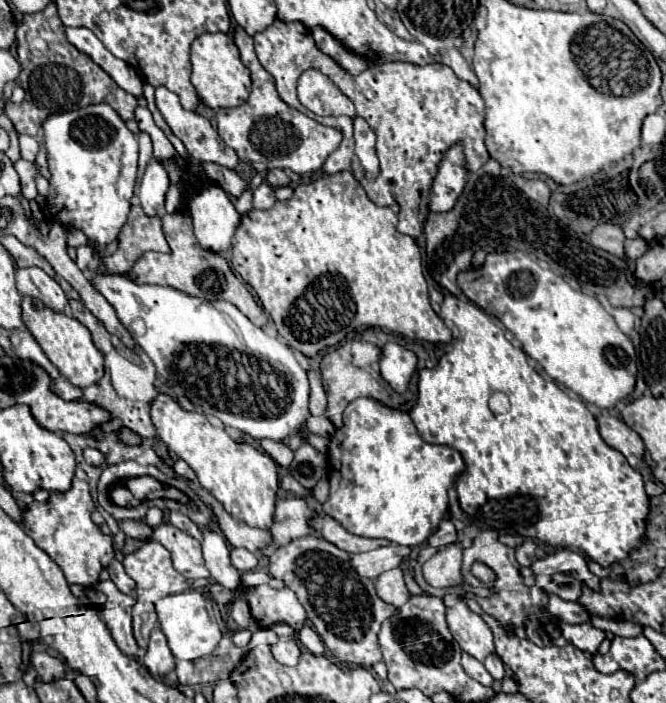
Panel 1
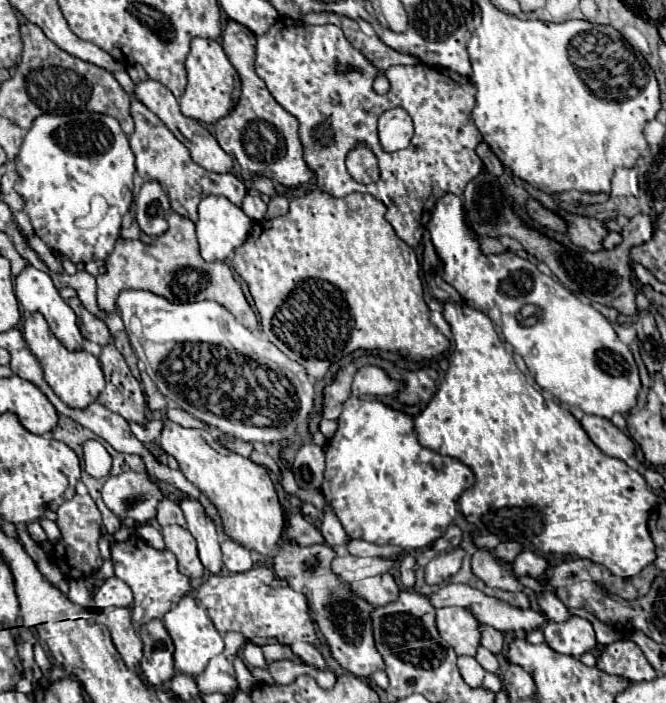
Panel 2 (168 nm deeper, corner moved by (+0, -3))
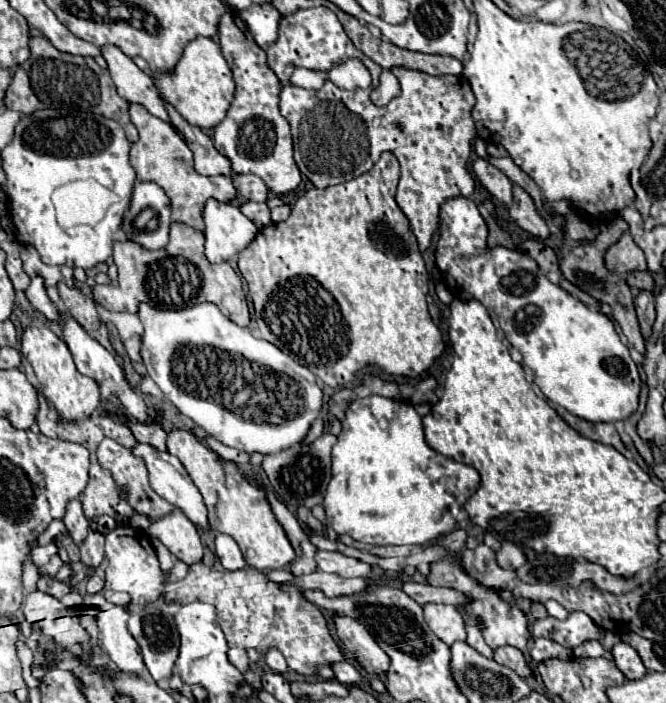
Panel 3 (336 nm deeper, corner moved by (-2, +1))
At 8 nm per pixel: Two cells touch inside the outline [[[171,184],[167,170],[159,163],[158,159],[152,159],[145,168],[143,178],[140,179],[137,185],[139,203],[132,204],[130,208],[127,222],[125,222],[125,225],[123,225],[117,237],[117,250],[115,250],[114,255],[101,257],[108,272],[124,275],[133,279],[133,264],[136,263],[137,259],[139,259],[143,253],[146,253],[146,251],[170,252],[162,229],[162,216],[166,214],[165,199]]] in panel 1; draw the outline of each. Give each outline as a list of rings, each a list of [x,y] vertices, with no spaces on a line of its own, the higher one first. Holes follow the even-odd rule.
[[[152,159],[137,185],[138,202],[147,216],[162,218],[166,214],[165,199],[171,184],[167,170],[158,159]]]
[[[132,204],[129,216],[117,237],[118,248],[114,255],[101,257],[106,270],[134,278],[133,264],[146,251],[170,252],[162,229],[162,218],[149,217],[140,204]]]

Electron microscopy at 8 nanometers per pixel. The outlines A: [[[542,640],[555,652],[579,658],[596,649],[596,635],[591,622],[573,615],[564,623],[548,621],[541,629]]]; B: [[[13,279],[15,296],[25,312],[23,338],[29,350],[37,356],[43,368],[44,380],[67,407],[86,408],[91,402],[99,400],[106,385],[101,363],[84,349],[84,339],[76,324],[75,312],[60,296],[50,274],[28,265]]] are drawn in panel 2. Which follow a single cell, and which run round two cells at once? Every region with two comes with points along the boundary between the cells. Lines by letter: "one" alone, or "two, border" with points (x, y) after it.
A: one
B: two, border (25, 314), (38, 311), (50, 331), (67, 348), (83, 349)

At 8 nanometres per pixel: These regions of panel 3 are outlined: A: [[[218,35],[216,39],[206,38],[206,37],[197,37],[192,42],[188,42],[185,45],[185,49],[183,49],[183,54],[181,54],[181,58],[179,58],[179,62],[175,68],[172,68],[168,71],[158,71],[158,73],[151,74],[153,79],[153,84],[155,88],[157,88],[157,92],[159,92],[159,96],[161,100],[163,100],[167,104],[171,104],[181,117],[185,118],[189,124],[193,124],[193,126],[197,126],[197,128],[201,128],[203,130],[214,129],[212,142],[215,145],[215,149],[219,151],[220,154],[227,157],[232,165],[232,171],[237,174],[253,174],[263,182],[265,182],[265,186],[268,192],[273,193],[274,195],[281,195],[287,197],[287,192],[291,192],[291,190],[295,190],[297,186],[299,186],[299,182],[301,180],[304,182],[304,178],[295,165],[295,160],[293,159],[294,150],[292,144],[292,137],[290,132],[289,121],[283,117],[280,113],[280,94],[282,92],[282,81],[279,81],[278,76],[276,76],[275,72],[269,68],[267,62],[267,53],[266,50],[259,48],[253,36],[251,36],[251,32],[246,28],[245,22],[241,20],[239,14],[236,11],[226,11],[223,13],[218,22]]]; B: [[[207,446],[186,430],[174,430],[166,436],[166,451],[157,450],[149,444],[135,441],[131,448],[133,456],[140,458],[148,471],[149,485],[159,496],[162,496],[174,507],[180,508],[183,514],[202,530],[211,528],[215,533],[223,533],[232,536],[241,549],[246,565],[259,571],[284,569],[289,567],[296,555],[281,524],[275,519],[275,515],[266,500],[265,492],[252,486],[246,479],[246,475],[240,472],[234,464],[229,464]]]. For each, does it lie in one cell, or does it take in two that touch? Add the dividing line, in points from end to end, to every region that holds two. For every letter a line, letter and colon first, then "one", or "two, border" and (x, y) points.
A: two, border (216, 38), (224, 60), (232, 74), (235, 89), (228, 110), (214, 128)
B: two, border (166, 451), (176, 457), (200, 493), (202, 502), (207, 510), (209, 527)

